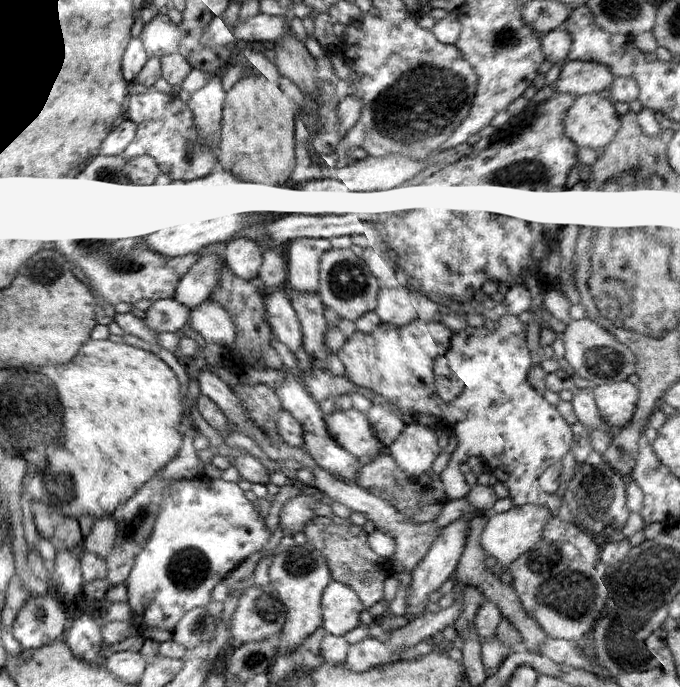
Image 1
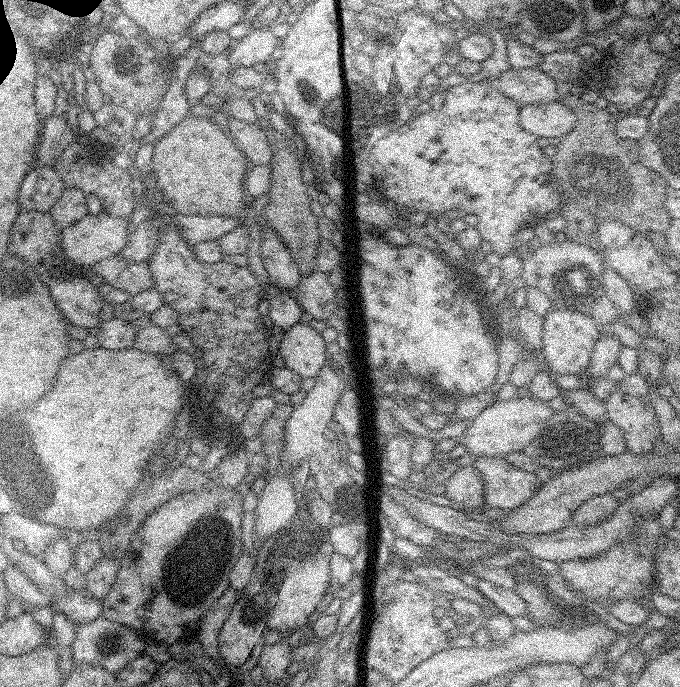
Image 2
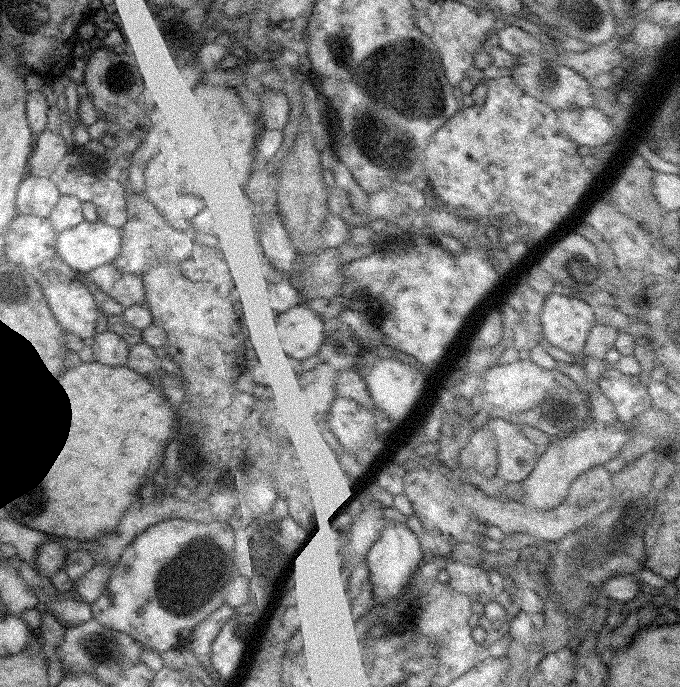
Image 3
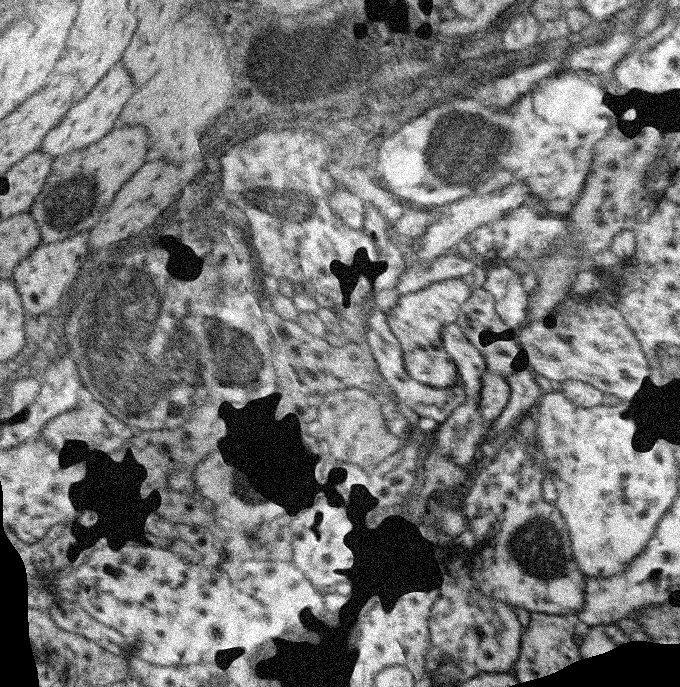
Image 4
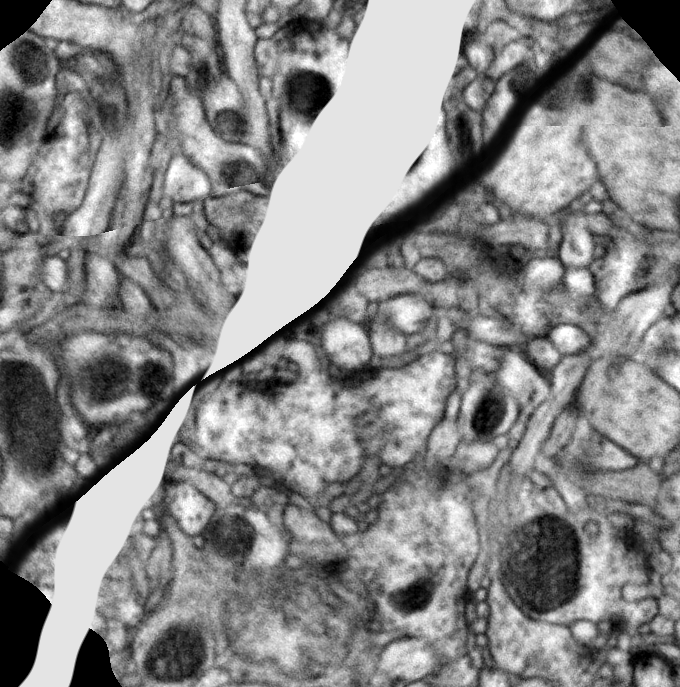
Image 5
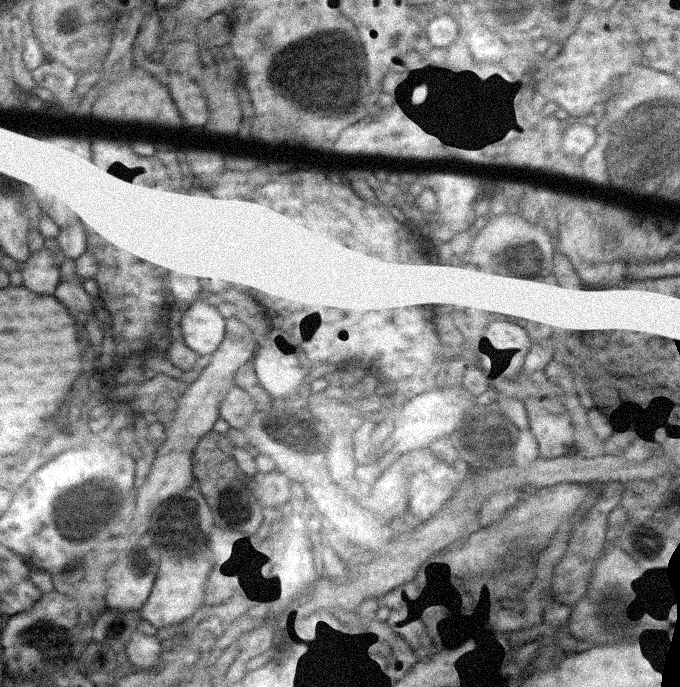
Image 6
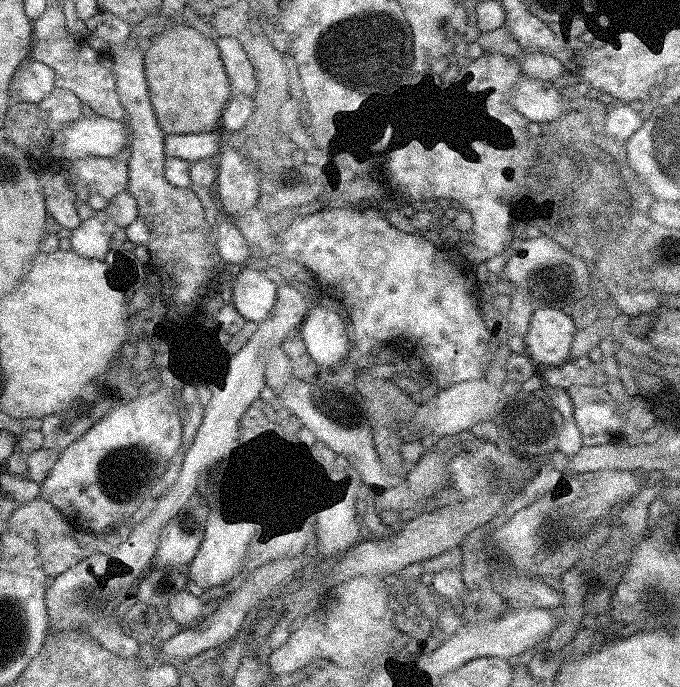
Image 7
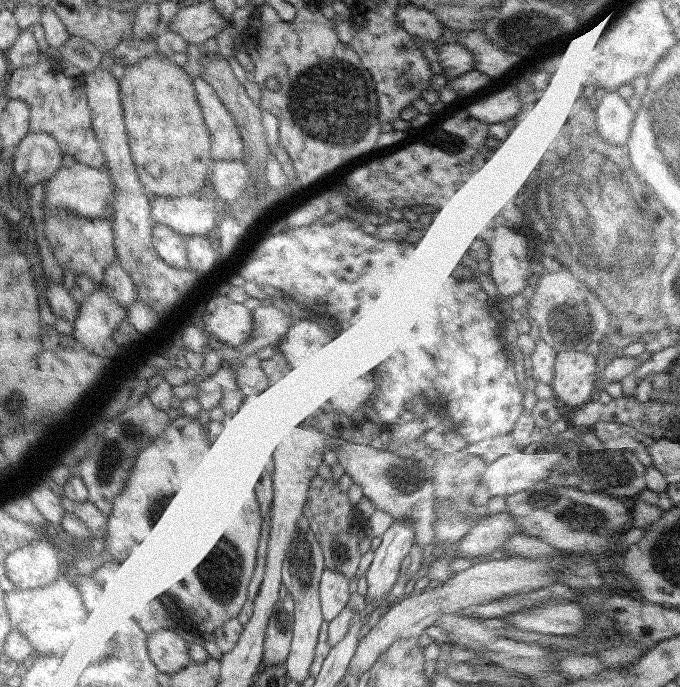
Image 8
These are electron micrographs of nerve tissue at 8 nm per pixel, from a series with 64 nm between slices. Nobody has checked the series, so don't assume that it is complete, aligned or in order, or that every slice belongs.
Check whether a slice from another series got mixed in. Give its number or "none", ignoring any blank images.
4

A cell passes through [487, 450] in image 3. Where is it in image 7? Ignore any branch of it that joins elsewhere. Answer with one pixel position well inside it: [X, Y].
[430, 475]

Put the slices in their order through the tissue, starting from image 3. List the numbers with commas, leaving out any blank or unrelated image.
3, 2, 6, 7, 8, 5, 1

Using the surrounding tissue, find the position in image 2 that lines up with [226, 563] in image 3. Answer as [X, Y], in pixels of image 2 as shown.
[234, 540]

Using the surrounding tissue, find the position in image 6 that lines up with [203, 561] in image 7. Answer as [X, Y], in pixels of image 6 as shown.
[157, 600]

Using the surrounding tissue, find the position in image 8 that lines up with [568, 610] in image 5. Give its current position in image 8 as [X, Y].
[339, 51]

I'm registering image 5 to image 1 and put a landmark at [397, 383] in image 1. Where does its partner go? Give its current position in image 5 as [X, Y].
[404, 383]

